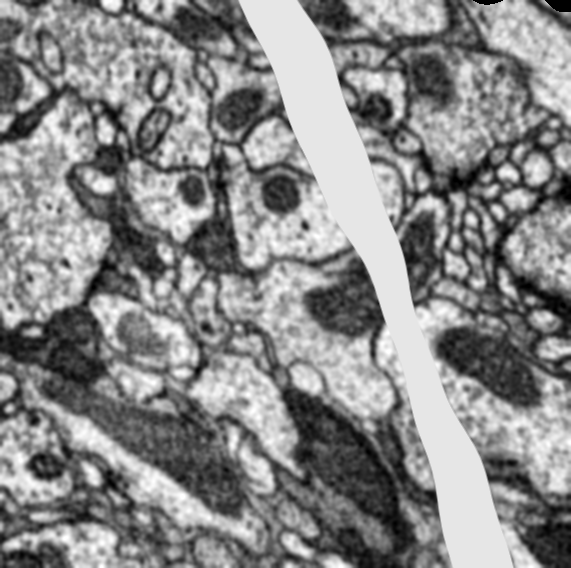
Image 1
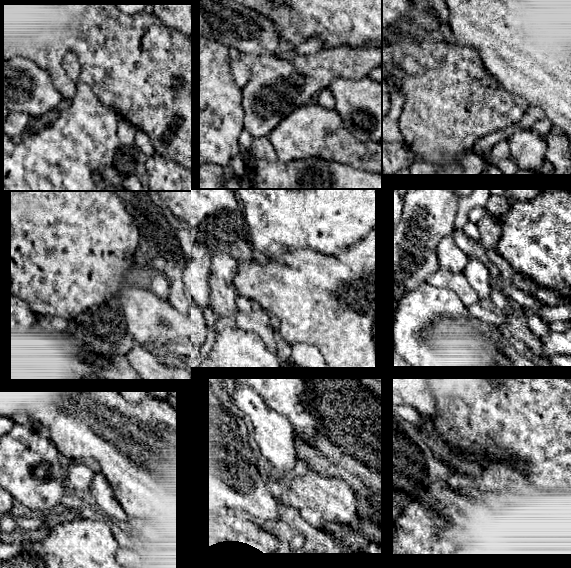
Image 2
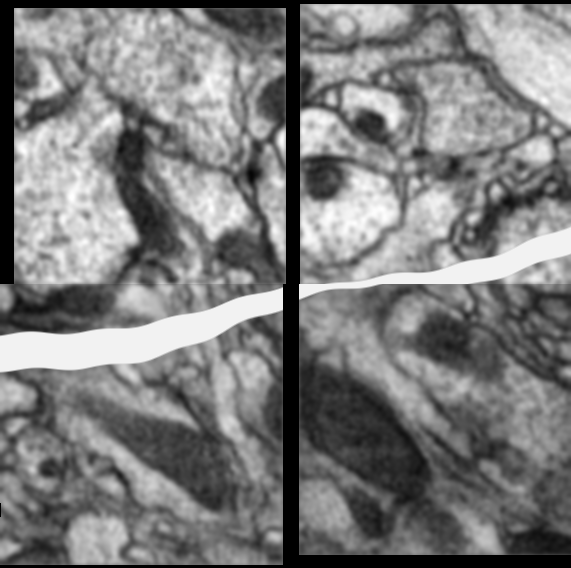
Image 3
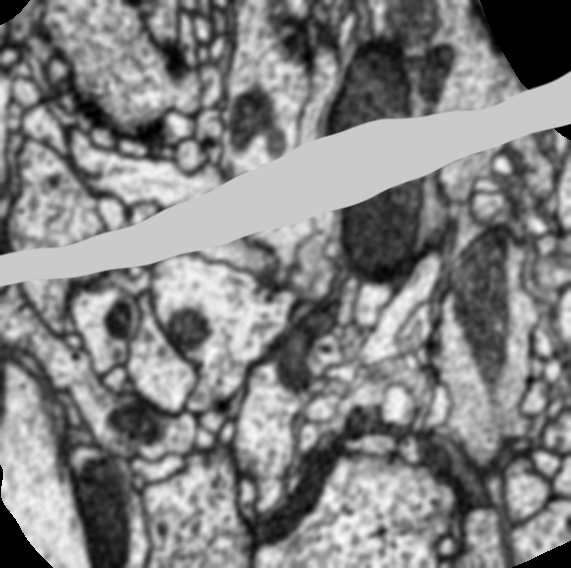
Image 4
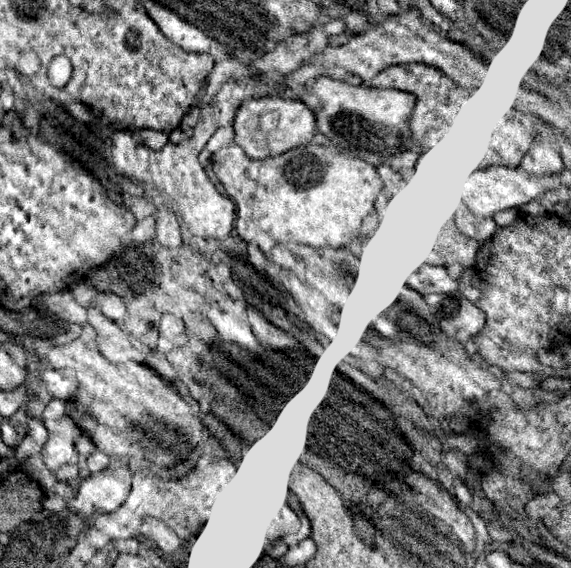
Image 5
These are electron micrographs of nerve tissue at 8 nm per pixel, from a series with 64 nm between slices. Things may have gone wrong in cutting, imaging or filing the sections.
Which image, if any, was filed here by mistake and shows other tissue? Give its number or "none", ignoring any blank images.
none

